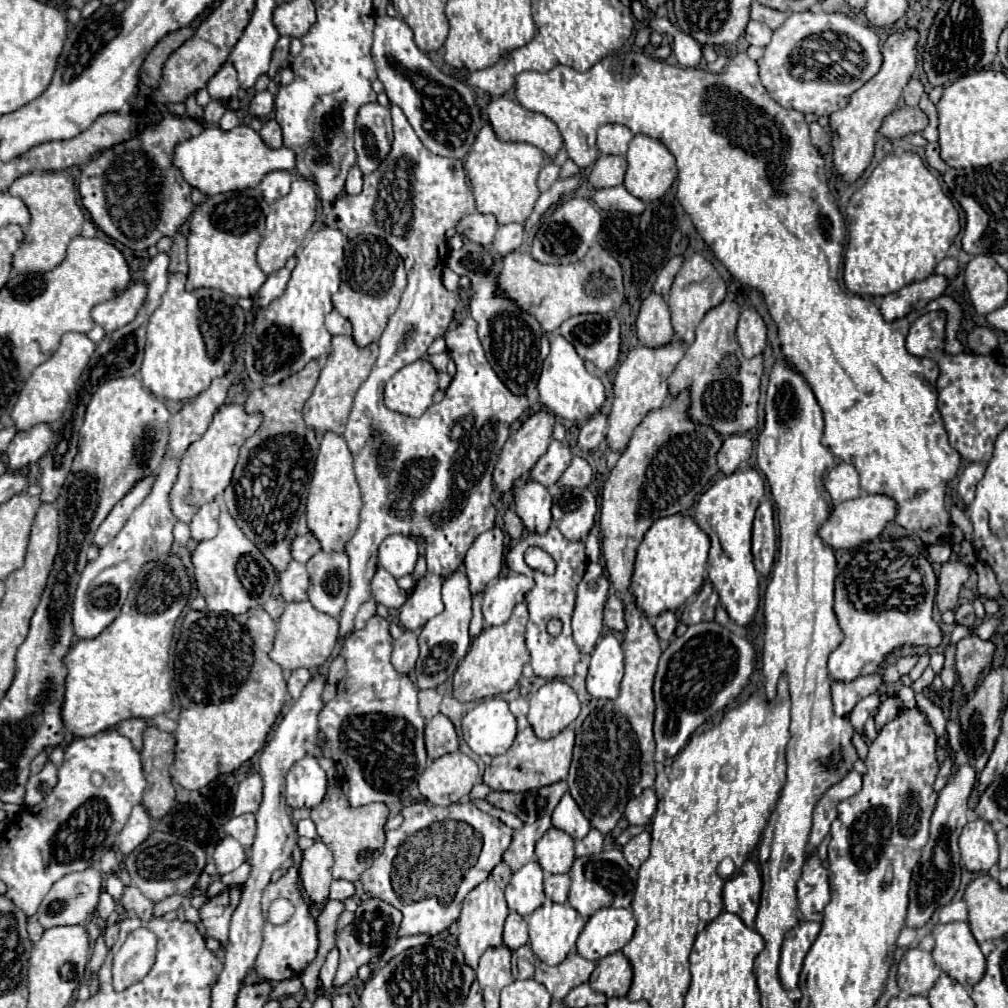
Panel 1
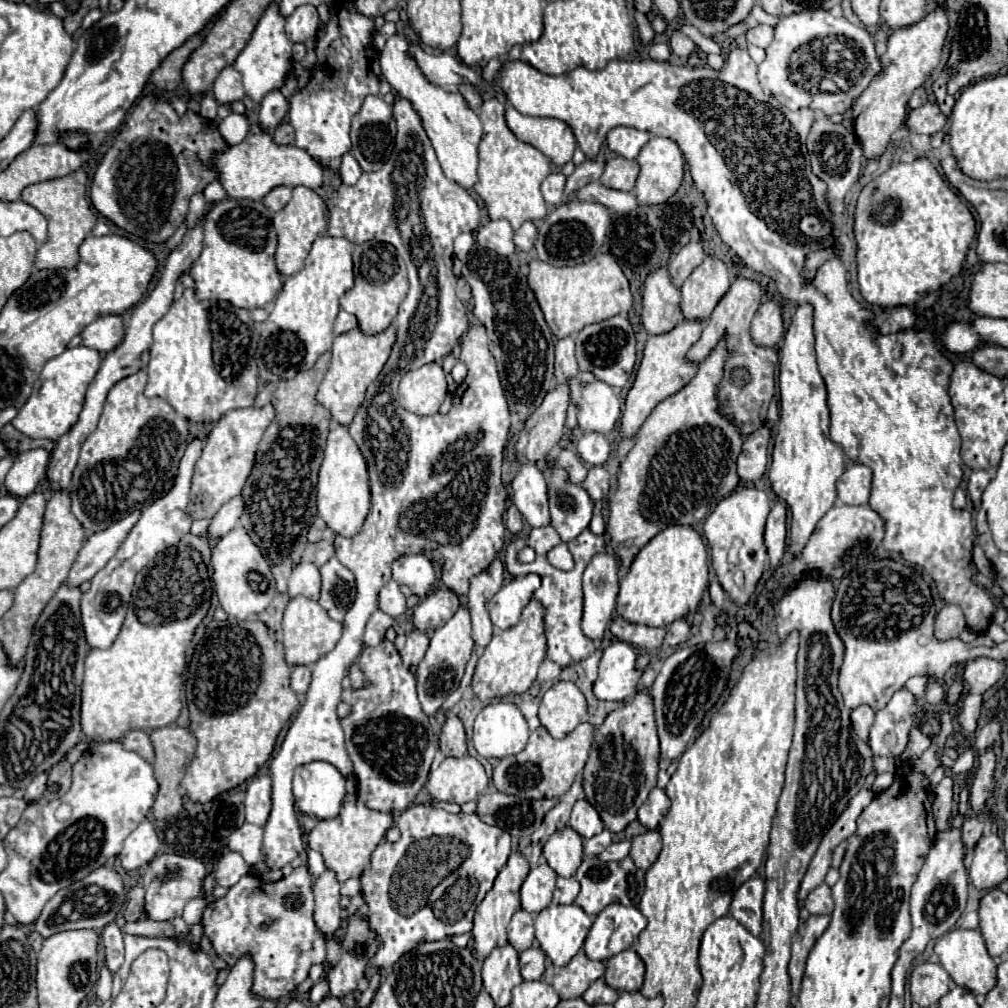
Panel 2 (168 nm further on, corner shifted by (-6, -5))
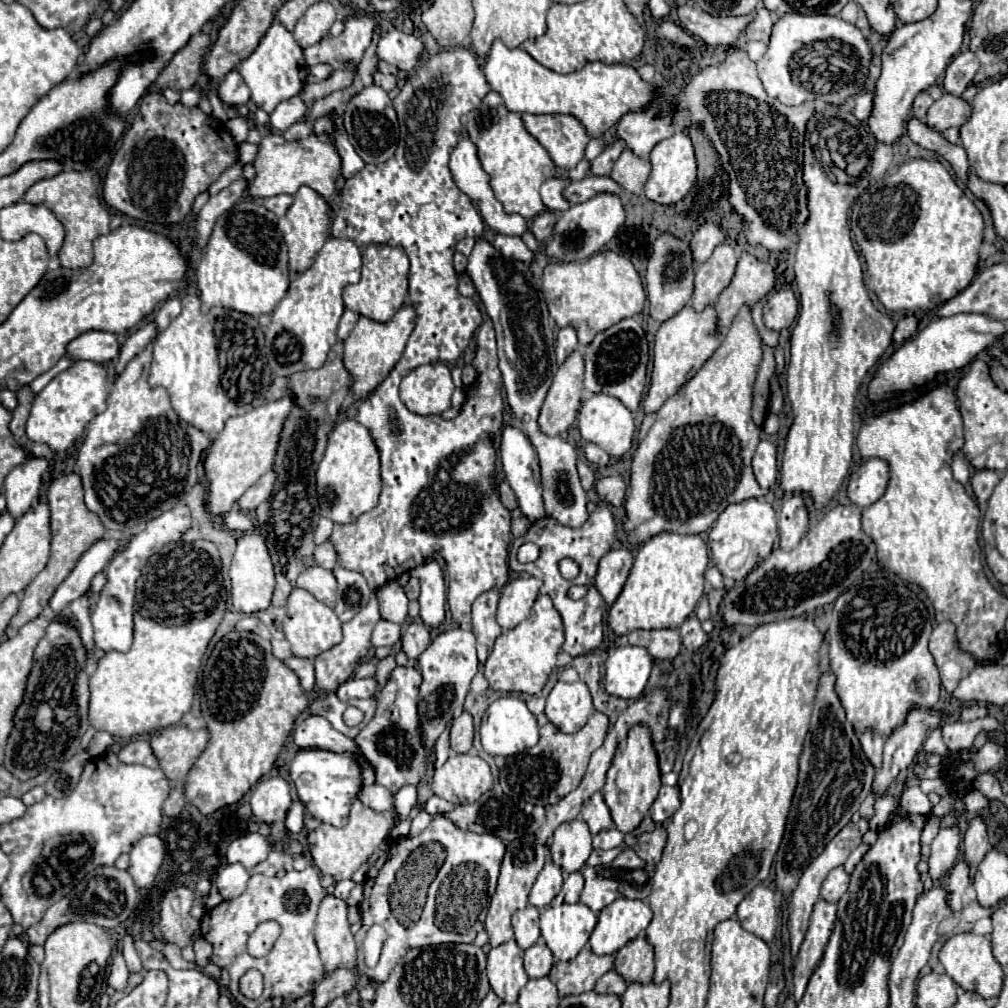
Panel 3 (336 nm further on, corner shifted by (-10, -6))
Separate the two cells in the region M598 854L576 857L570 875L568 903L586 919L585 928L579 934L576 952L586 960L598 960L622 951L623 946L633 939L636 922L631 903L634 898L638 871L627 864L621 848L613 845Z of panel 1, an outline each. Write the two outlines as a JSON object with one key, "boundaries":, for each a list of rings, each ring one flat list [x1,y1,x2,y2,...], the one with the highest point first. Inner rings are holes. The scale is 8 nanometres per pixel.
{"boundaries":[[[613,845,602,849,598,854,576,857,570,875,570,890,568,903,575,908,585,919,593,916,601,908,625,908,632,909,638,871,627,864,621,848]],[[601,908,586,919,585,928,579,934,576,952,586,960,598,960,622,951,623,946,633,939,636,922,632,909]]]}

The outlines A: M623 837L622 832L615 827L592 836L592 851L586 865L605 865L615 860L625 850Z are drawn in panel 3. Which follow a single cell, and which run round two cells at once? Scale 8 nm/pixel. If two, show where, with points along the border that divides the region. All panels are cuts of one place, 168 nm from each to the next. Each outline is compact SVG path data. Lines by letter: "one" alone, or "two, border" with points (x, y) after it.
A: two, border (623, 845), (617, 845), (608, 849), (592, 849)

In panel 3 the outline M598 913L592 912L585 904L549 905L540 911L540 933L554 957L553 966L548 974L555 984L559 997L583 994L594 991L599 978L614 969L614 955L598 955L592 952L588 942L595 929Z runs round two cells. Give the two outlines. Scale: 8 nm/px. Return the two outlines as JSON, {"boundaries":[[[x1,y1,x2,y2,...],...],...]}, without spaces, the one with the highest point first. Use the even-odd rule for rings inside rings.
{"boundaries":[[[585,904,549,905,540,911,540,933,545,944,553,953,554,961,568,962,578,956,590,940,592,931,595,929,598,920,598,913,592,912]],[[586,945,575,959,554,962,548,977,555,984,559,997,564,997,594,991,595,983,611,969,614,969,614,955,594,954,590,945]]]}

